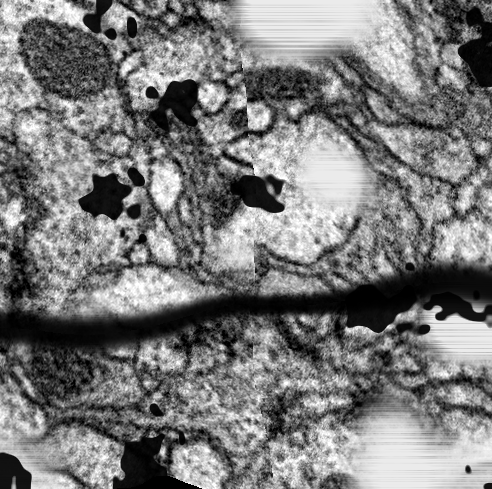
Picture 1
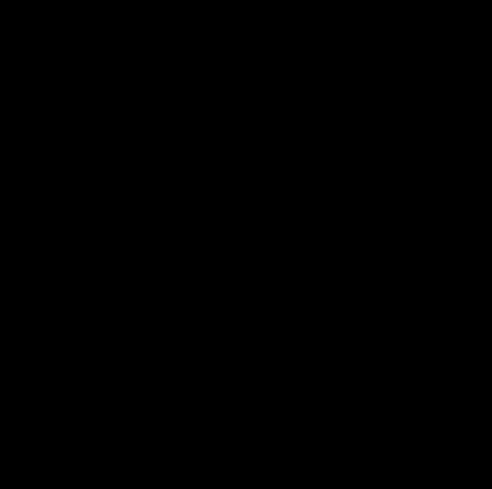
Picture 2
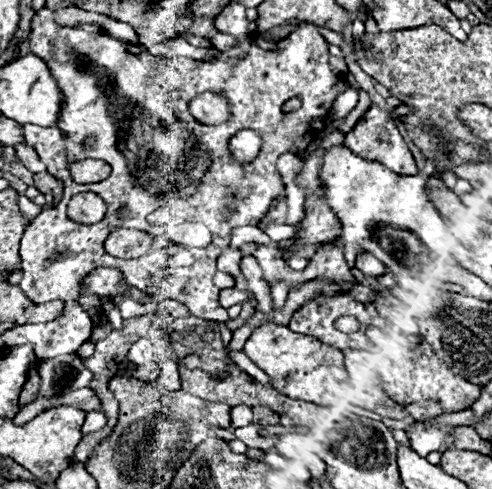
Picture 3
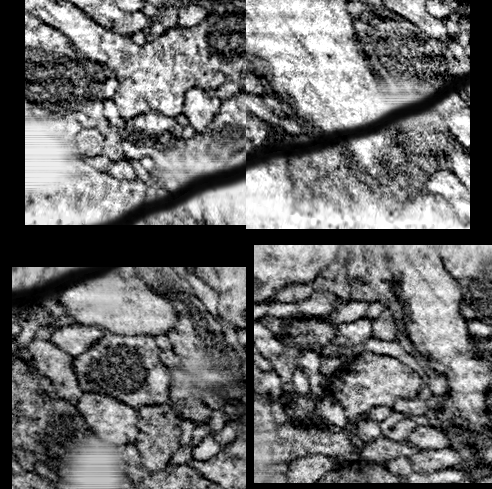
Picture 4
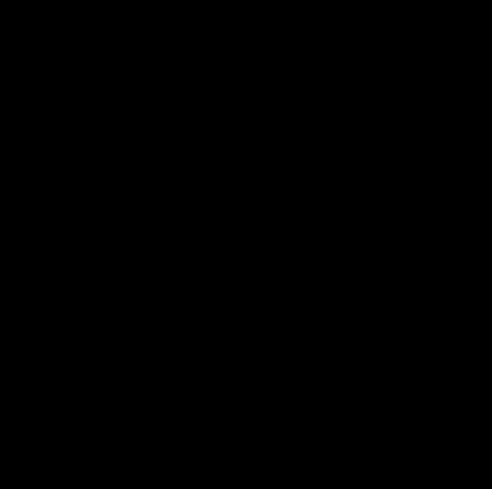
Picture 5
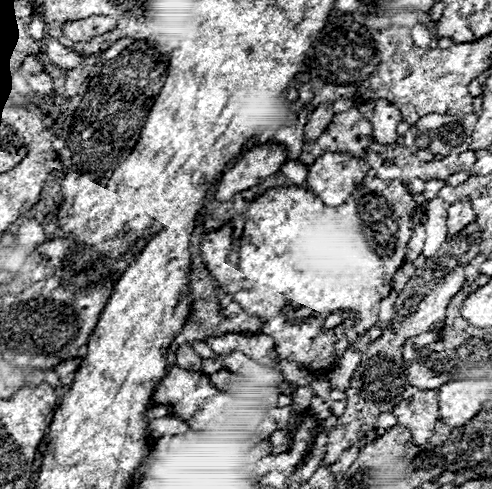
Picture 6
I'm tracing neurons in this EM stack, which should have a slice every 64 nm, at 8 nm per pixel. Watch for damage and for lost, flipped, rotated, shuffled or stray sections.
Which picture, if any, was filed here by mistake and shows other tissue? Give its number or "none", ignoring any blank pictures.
3

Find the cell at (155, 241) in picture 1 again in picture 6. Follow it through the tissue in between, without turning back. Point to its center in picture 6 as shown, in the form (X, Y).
(460, 213)

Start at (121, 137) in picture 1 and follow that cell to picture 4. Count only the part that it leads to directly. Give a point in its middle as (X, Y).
(119, 170)

